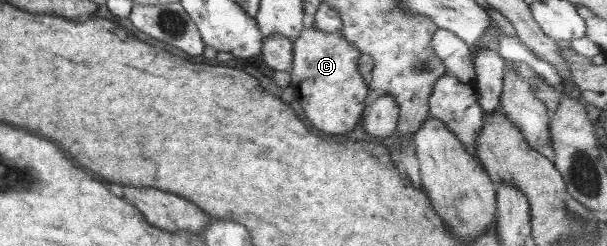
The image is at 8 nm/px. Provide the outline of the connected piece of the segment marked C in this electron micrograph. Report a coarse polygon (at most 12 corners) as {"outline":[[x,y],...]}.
{"outline":[[311,25],[290,75],[313,128],[355,128],[368,84],[340,30]]}

